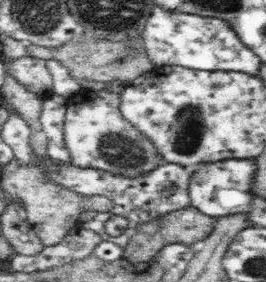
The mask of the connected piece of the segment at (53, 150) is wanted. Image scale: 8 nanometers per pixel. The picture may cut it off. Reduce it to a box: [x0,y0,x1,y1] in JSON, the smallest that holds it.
[39,94,70,163]

